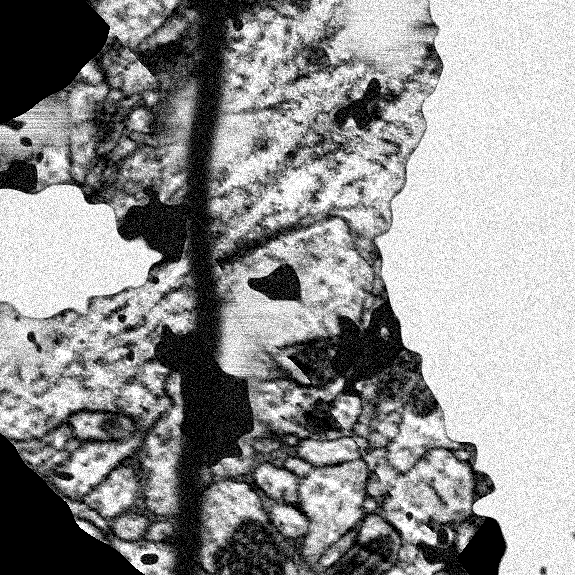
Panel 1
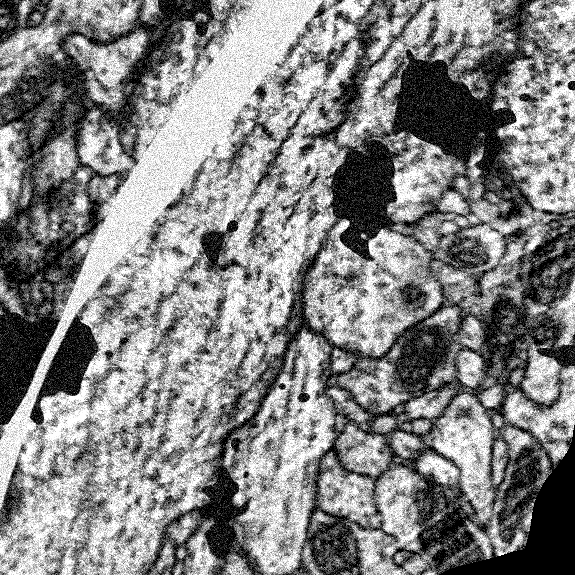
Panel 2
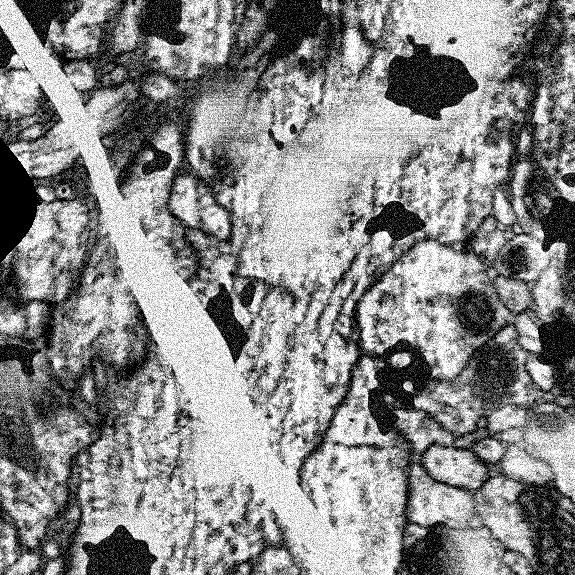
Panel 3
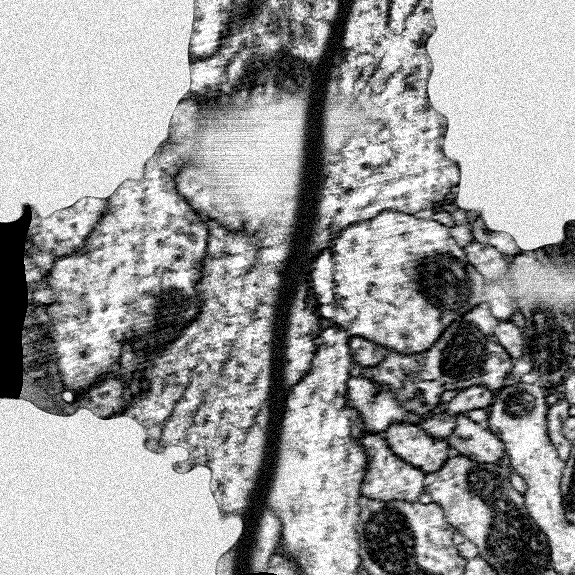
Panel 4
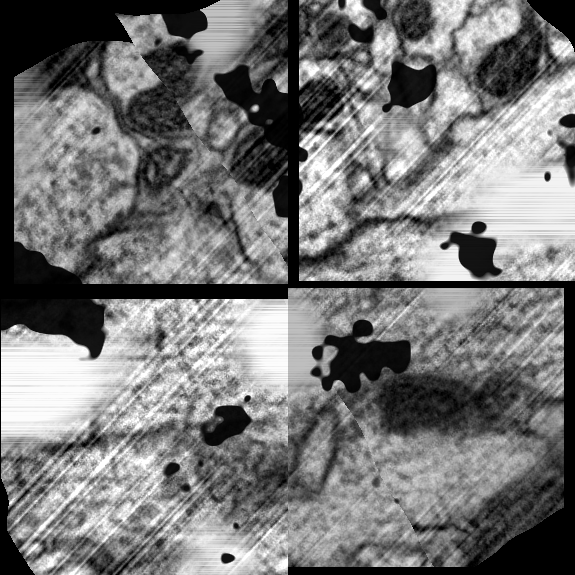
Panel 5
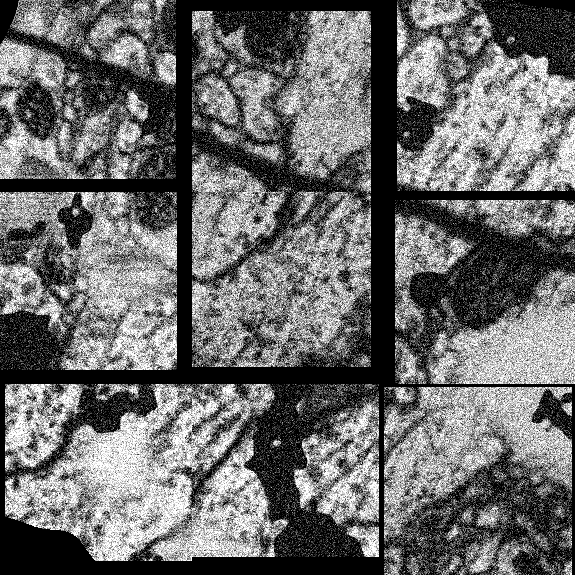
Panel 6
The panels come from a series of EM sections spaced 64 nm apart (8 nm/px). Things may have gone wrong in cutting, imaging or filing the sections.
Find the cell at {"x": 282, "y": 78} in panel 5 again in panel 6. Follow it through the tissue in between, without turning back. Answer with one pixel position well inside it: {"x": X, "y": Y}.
{"x": 128, "y": 134}

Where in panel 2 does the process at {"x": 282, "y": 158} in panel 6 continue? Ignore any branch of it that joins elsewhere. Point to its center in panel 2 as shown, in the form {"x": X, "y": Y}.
{"x": 345, "y": 410}

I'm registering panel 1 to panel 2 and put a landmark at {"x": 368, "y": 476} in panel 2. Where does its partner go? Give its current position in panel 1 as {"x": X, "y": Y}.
{"x": 210, "y": 477}

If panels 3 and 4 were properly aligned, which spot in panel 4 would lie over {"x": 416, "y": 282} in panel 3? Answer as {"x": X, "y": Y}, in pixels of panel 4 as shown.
{"x": 376, "y": 247}

